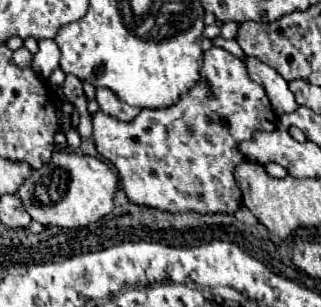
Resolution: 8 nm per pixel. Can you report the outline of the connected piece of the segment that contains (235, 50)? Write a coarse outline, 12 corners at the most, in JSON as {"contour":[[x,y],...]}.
{"contour":[[214,38],[214,46],[232,52],[238,58],[244,58],[242,48],[236,40]]}

